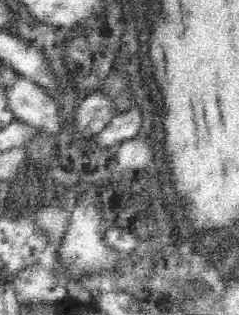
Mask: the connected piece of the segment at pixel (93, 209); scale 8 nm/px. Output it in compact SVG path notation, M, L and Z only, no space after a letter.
M82 195L82 199L76 199L70 205L69 221L64 226L66 232L60 243L58 256L60 261L66 263L66 267L81 281L81 284L85 275L95 272L103 276L110 275L119 261L122 261L124 256L128 256L116 253L116 250L104 241L103 233L110 224L102 215L99 204L94 204L90 195Z

